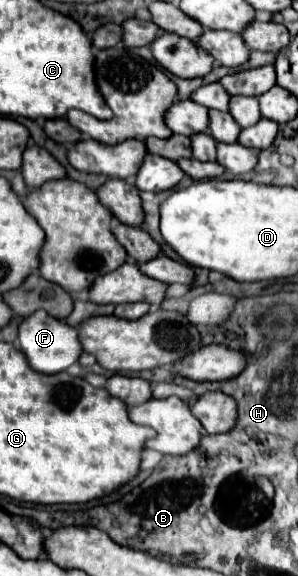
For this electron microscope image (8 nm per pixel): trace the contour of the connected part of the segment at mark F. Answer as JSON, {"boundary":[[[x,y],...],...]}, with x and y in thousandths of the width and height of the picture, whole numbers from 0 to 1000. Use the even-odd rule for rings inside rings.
{"boundary":[[[128,538],[121,545],[107,545],[94,556],[81,556],[67,563],[60,597],[67,597],[67,608],[87,615],[101,635],[121,646],[141,646],[141,649],[215,646],[242,632],[255,632],[262,622],[275,618],[268,590],[255,587],[255,569],[242,569],[221,559],[201,559],[201,556],[174,552],[168,545],[148,545],[148,538]]]}

